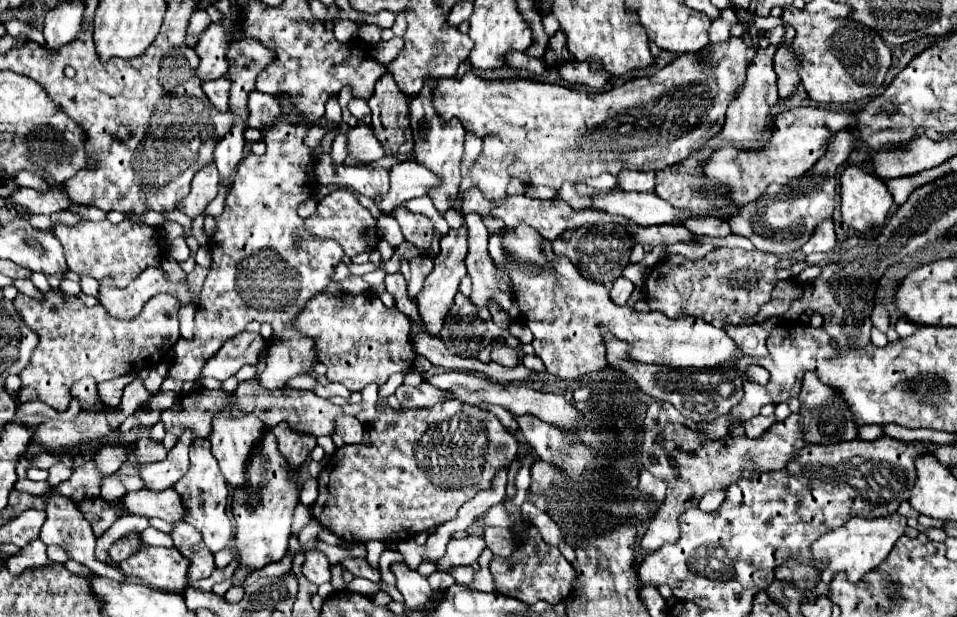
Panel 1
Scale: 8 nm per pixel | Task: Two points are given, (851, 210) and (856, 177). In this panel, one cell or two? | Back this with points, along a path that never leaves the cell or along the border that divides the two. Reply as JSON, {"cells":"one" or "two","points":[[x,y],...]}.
{"cells":"one","points":[[857,208]]}

